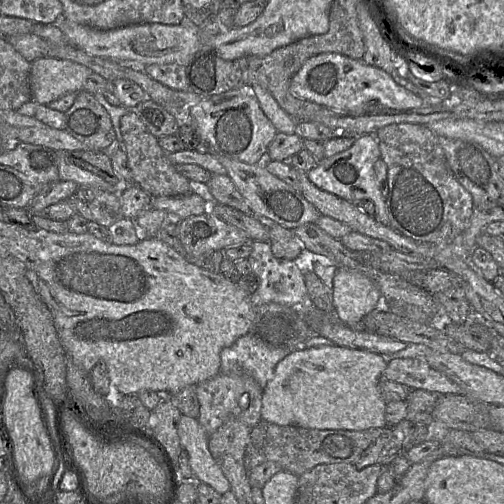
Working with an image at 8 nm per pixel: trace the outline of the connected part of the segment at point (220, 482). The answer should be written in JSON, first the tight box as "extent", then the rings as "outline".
{"extent":[178,414,231,495],"outline":[[[182,414],[178,424],[178,435],[182,448],[188,452],[194,476],[220,495],[231,490],[230,482],[211,455],[209,436],[198,419]]]}

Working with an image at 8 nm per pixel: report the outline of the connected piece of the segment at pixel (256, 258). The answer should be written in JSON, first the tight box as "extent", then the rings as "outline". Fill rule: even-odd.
{"extent":[248,241,308,310],"outline":[[[253,241],[251,243],[253,250],[248,260],[252,266],[253,274],[259,281],[259,287],[253,296],[256,306],[274,302],[291,306],[297,310],[297,307],[301,306],[308,297],[302,266],[297,260],[275,257],[270,242]],[[276,283],[281,283],[278,289],[275,287]]]}

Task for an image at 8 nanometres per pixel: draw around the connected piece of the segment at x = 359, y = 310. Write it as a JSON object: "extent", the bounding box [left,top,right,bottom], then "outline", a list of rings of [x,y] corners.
{"extent":[333,268,382,327],"outline":[[[338,268],[333,283],[335,310],[341,321],[349,327],[357,327],[367,314],[382,305],[378,286],[359,271]]]}

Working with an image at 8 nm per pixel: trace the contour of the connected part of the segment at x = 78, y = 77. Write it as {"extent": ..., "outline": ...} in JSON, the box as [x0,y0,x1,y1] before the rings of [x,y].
{"extent":[29,57,93,105],"outline":[[[54,57],[31,62],[29,83],[31,98],[43,105],[70,91],[81,91],[93,71],[85,65]]]}

